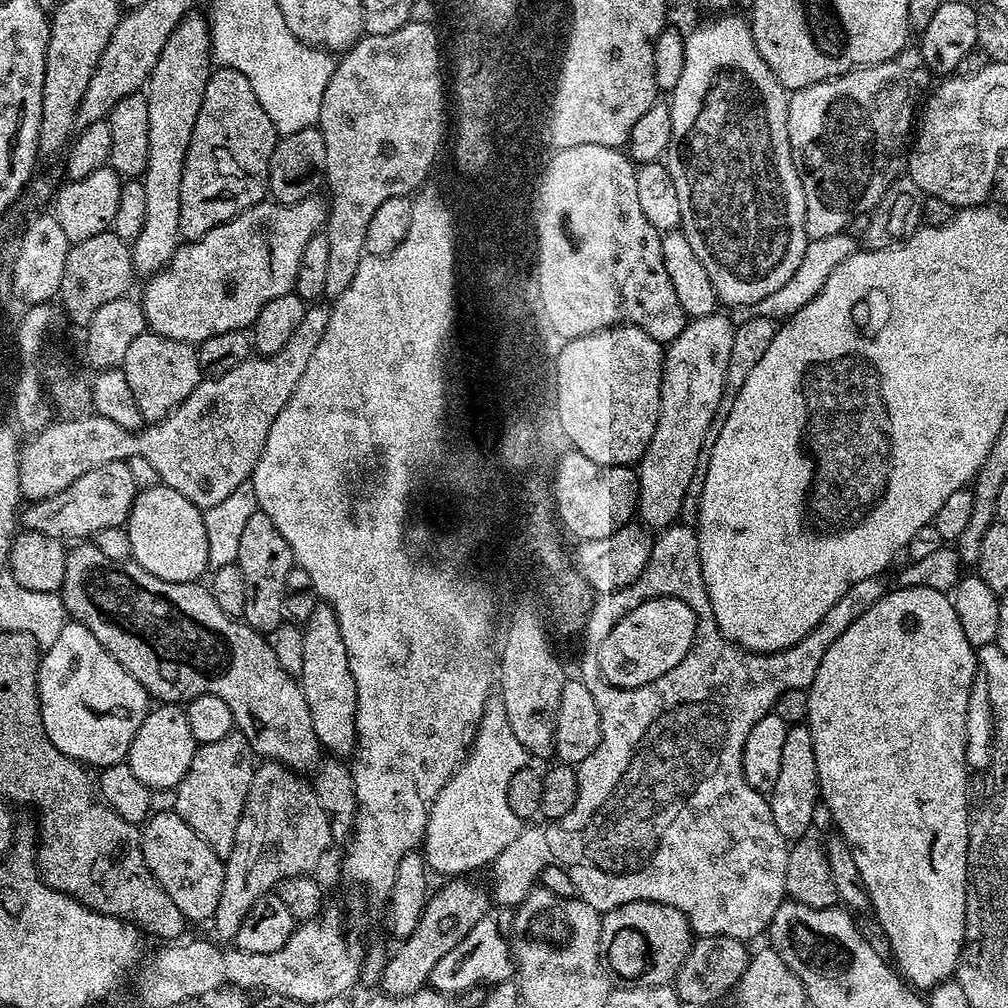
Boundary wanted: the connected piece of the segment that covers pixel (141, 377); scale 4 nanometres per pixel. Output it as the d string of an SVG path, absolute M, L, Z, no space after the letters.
M145 330L138 334L138 338L134 338L134 343L126 350L122 367L145 422L166 419L202 379L200 359L193 345L160 336L151 330Z

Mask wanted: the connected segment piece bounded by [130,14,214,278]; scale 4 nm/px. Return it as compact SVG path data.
M189 14L181 20L180 25L170 34L152 75L148 78L146 95L150 110L150 158L146 162L143 182L146 186L146 226L142 226L142 234L131 241L132 266L144 278L151 277L161 271L176 253L181 243L178 210L182 198L182 166L186 162L186 150L190 146L190 138L194 134L194 122L198 122L198 110L202 110L202 102L206 94L206 82L214 71L212 55L212 33L207 19L197 14Z

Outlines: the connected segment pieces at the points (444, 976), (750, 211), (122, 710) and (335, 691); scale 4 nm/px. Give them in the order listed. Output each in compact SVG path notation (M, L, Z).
M489 914L480 920L450 954L438 961L438 966L430 974L428 984L435 988L437 992L449 994L467 994L477 986L476 984L486 984L493 986L502 983L504 980L511 980L514 976L514 957L510 947L509 937L506 935L506 928L499 924Z
M720 14L717 20L696 28L684 36L685 62L682 66L682 78L678 78L678 86L670 93L672 110L672 137L668 143L666 163L668 173L674 182L674 190L678 190L678 210L680 211L680 228L686 234L686 242L690 242L690 250L706 266L706 274L710 274L710 282L714 286L717 297L728 304L748 304L755 306L766 294L774 294L790 279L790 274L798 270L798 262L802 262L802 254L808 245L808 235L804 229L806 218L806 194L802 190L802 178L796 169L792 157L792 147L788 137L788 97L789 93L780 85L778 78L766 66L762 54L758 54L756 43L752 37L752 25L740 16Z
M66 622L62 632L54 644L43 649L38 674L38 690L40 691L40 713L42 726L54 746L62 750L70 758L79 760L85 766L100 764L119 764L128 755L128 747L134 742L134 734L138 734L138 726L148 717L150 697L146 689L94 638L94 634L86 626L75 622Z
M318 606L302 628L306 658L302 662L302 674L298 678L310 706L310 722L314 722L314 734L318 734L321 749L332 754L351 753L356 748L356 686L350 670L346 642L342 642L342 630L331 608Z

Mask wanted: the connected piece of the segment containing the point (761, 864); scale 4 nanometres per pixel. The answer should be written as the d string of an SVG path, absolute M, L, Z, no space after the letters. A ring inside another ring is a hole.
M679 522L669 524L653 539L646 570L642 570L640 577L630 586L620 588L617 592L597 595L593 599L592 609L588 612L588 620L582 629L585 652L584 661L580 664L581 673L579 672L579 675L597 704L600 715L601 740L593 753L576 768L578 802L574 802L574 810L570 810L570 814L566 814L562 818L539 822L540 824L533 823L528 826L533 826L533 828L525 827L521 831L520 837L514 842L510 842L510 846L506 846L506 850L502 850L502 854L498 854L498 858L492 861L490 865L490 873L492 872L491 899L495 903L497 900L500 904L519 906L539 881L540 871L553 864L562 870L566 870L566 874L570 874L570 882L574 882L576 887L576 896L590 906L594 906L594 910L601 914L614 910L623 904L649 900L666 906L674 906L674 910L682 910L682 914L686 914L688 925L692 927L693 933L697 937L725 936L745 942L752 942L755 936L763 937L774 918L774 910L778 910L780 903L786 899L784 887L786 886L786 862L788 861L790 844L784 839L784 835L780 833L778 826L774 826L774 814L770 814L768 796L763 792L754 790L754 786L750 786L746 782L746 774L742 770L742 754L746 746L746 738L750 738L750 730L754 730L754 726L759 720L770 715L776 707L776 700L782 698L782 694L786 694L786 690L807 690L811 688L814 682L814 674L818 674L818 666L822 666L822 657L826 654L826 650L830 650L830 646L834 646L834 642L838 642L838 638L842 638L842 634L846 634L846 630L850 630L850 626L854 626L854 622L858 622L858 618L862 618L862 614L866 614L866 610L870 610L870 606L874 606L874 602L878 602L884 596L886 585L882 581L880 576L871 576L870 578L862 578L862 582L857 582L855 586L850 586L850 590L846 590L846 594L842 594L842 598L838 598L838 602L834 602L834 606L830 606L826 618L822 618L822 622L818 622L818 626L814 626L814 630L810 630L810 634L806 634L806 638L802 638L794 646L783 648L781 652L749 652L747 648L739 648L738 645L726 639L720 632L720 627L716 624L715 618L712 617L710 598L702 578L700 547L698 546L695 527ZM659 596L673 596L681 599L682 602L686 602L686 605L690 606L690 609L694 610L694 614L697 616L697 634L693 645L690 646L689 653L686 654L682 662L678 663L678 666L675 666L669 673L662 674L656 681L650 681L650 683L637 688L615 688L600 675L597 660L599 647L602 646L603 639L610 634L611 628L625 614L634 610L640 603L644 603L648 599L656 599Z

